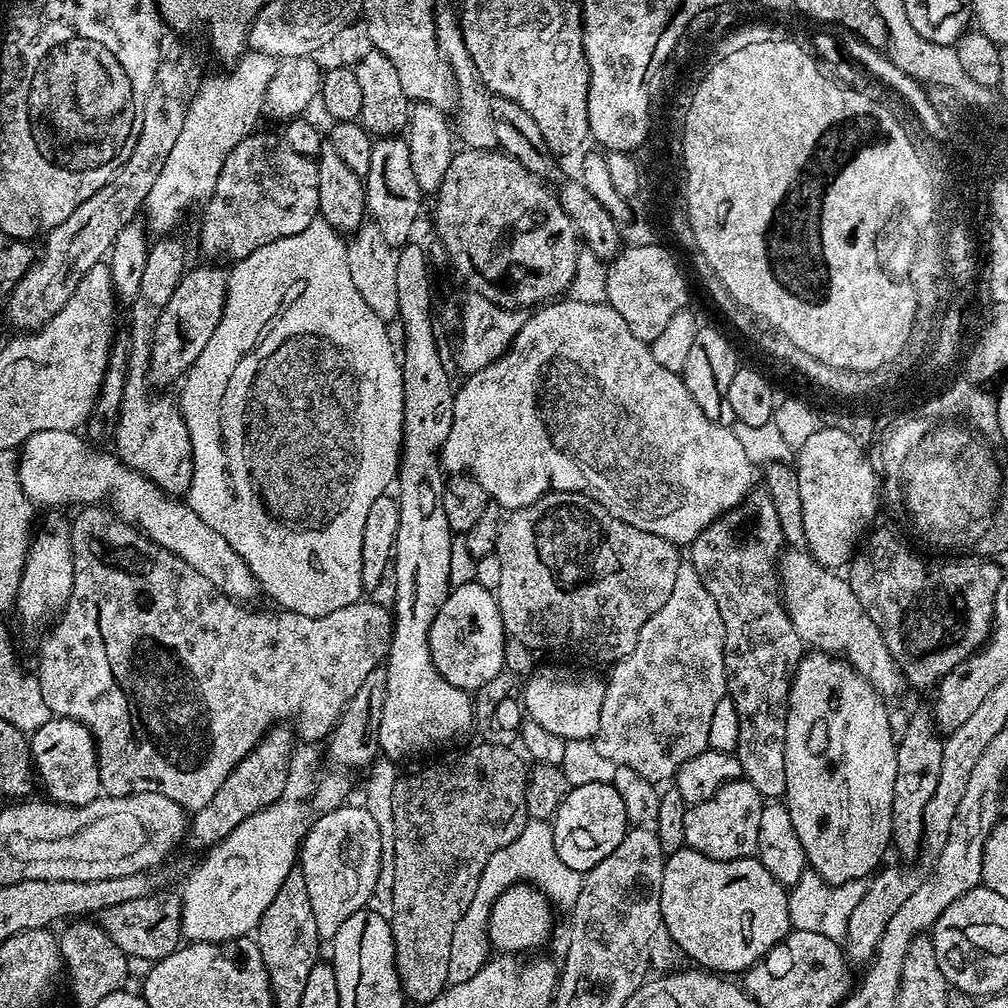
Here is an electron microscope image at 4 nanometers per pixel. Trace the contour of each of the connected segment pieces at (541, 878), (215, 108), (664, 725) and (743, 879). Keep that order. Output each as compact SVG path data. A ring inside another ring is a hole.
M529 819L522 834L518 834L518 838L510 842L510 846L502 846L494 850L494 854L490 854L490 862L486 862L486 870L482 870L474 902L470 902L466 914L462 914L458 926L454 926L454 938L450 942L448 983L457 984L474 978L474 974L478 974L478 970L482 970L482 966L488 963L490 959L488 919L494 902L505 890L521 882L535 884L557 909L570 910L574 902L578 902L583 881L581 873L570 870L570 866L566 866L566 862L558 858L558 850L554 850L551 823L547 820Z
M245 51L239 60L233 63L233 68L226 74L205 77L199 86L195 97L188 106L186 119L182 124L182 131L170 150L162 171L158 174L157 181L152 185L150 194L147 195L145 204L147 225L151 231L158 234L171 233L173 228L183 216L184 212L192 205L207 203L217 185L218 174L229 156L230 150L251 135L257 129L260 116L263 117L266 104L267 88L279 65L277 57L262 54L261 52Z
M681 563L678 578L674 578L674 590L670 590L670 598L666 598L666 606L642 626L638 646L634 646L626 658L611 665L610 672L612 677L607 677L604 686L606 698L602 702L600 729L594 737L598 750L618 766L638 770L642 778L653 782L671 781L682 762L690 762L690 758L709 748L710 721L718 702L725 700L727 692L724 691L730 683L729 674L724 669L722 614L718 614L718 606L710 590L706 590L695 564Z
M685 846L665 859L660 919L666 936L668 932L669 938L701 969L717 974L743 974L762 960L793 927L788 899L784 885L775 880L759 859L743 856L741 860L715 860Z

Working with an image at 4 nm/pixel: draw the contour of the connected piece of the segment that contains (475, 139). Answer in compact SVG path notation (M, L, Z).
M437 7L436 10L436 37L441 52L448 58L454 73L454 92L460 95L460 105L456 108L456 120L454 116L454 132L461 145L469 148L496 148L496 114L494 111L494 100L480 76L476 72L476 63L466 42L464 31L460 28L460 18L455 7Z

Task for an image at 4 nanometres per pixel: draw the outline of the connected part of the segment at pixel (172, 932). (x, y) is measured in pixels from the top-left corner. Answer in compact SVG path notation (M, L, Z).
M163 890L152 896L122 902L100 911L98 923L128 957L155 962L181 947L181 897L172 890Z

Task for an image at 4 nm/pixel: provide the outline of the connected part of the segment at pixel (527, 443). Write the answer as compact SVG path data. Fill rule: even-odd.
M560 298L537 307L531 315L525 319L522 330L512 341L512 347L507 354L490 366L471 373L465 379L468 381L461 388L459 385L455 389L454 422L444 443L442 457L449 473L475 477L478 482L482 482L482 490L486 490L489 497L504 510L530 506L547 492L587 492L602 506L609 508L622 522L638 530L658 534L677 546L691 545L719 516L724 516L732 508L736 508L748 497L748 493L753 491L754 465L746 456L746 451L742 450L733 429L719 424L717 420L706 418L702 406L698 406L690 390L686 390L683 379L677 373L666 370L666 366L661 366L645 341L630 334L630 326L626 326L622 314L618 314L618 310L614 310L611 304L587 304L571 298Z

